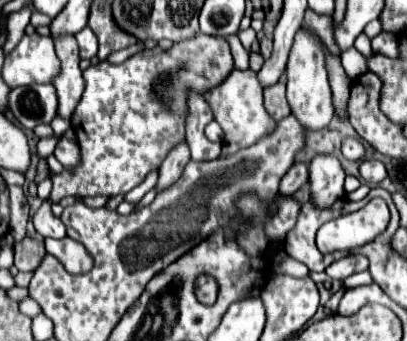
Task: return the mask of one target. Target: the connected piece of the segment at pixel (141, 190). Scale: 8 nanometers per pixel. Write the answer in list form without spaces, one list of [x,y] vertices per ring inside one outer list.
[[[154,169],[154,173],[150,173],[150,177],[146,177],[146,181],[142,181],[142,185],[138,185],[130,193],[126,193],[126,201],[138,203],[154,187],[154,181],[158,181],[158,169]]]

